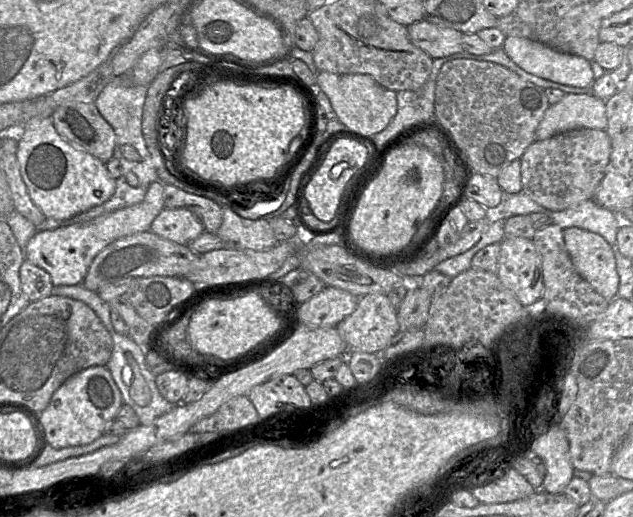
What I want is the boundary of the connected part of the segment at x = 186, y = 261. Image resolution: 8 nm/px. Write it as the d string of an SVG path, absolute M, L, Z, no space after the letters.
M152 231L122 237L106 246L92 261L82 285L97 292L101 287L127 278L185 277L197 265L199 255L187 245L162 238Z

